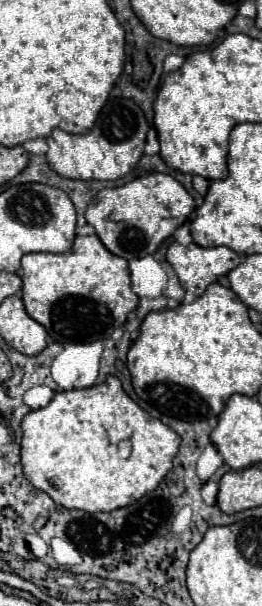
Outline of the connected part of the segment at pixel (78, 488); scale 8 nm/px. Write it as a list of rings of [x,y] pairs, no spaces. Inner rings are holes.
[[[109,375],[101,385],[55,393],[47,407],[23,417],[21,429],[21,465],[27,481],[45,491],[57,505],[87,513],[115,511],[135,503],[145,493],[151,493],[173,467],[173,457],[181,443],[181,437],[173,429],[145,413],[123,391],[121,381],[115,375]]]

